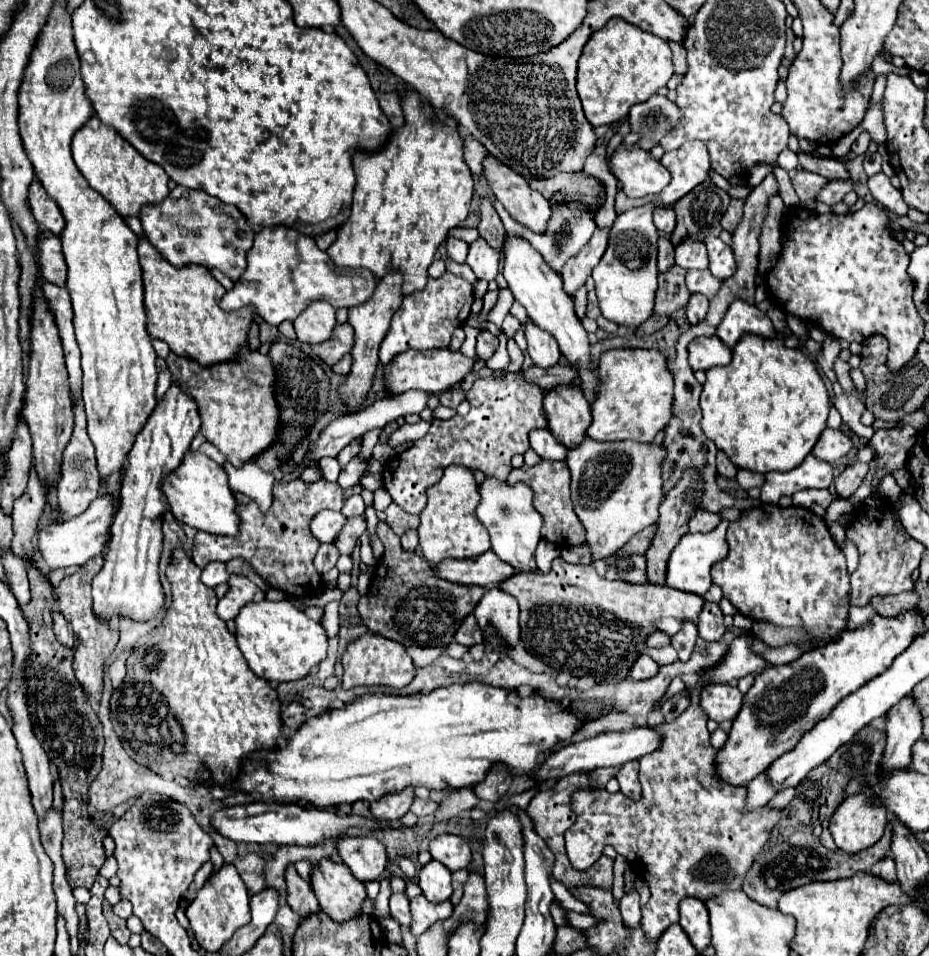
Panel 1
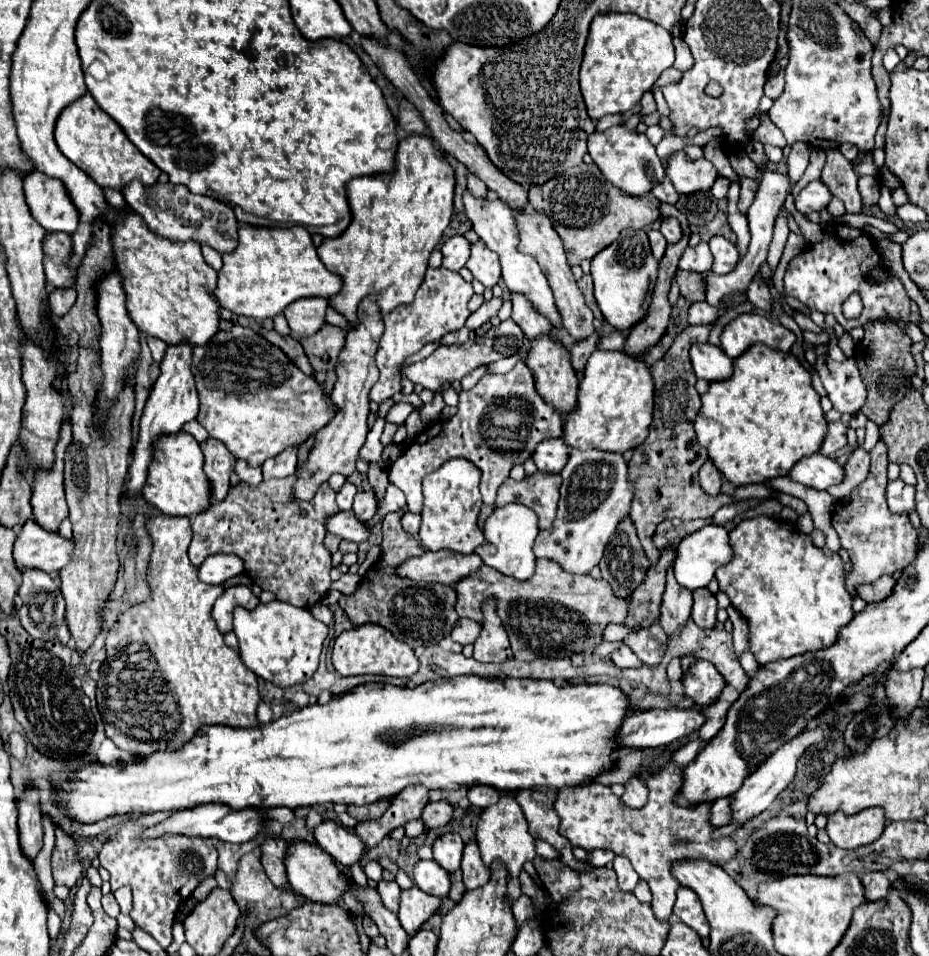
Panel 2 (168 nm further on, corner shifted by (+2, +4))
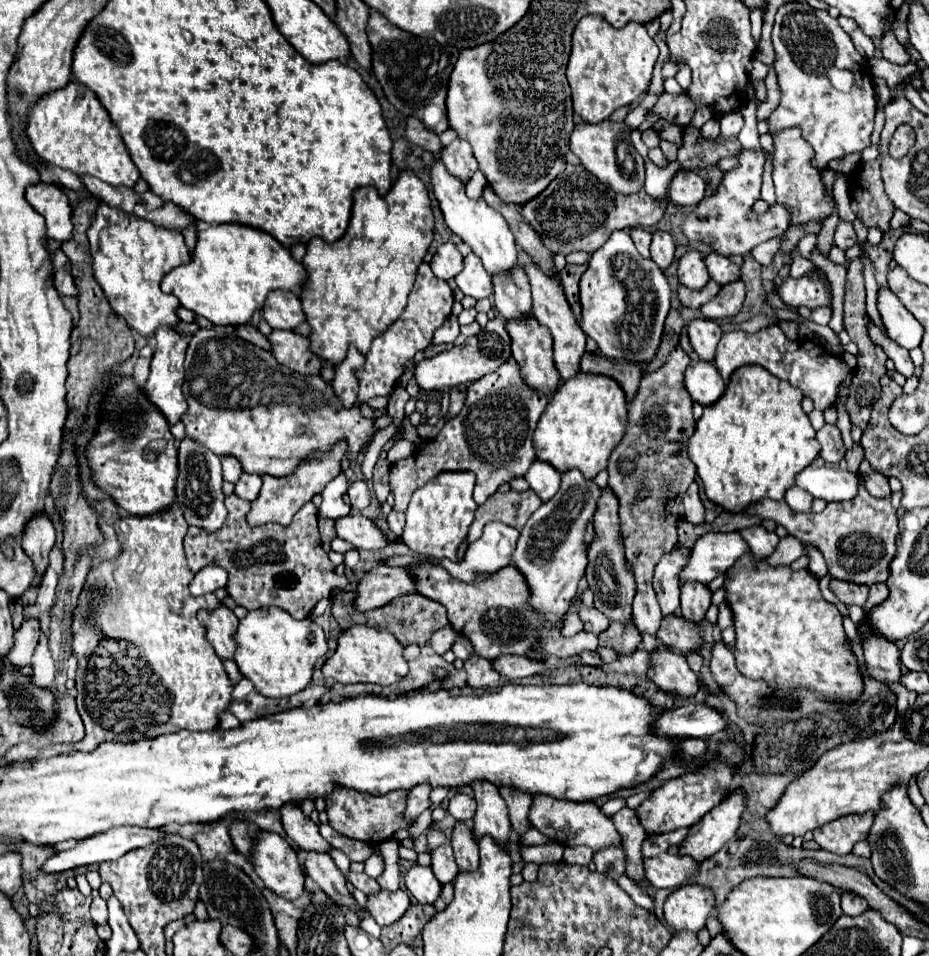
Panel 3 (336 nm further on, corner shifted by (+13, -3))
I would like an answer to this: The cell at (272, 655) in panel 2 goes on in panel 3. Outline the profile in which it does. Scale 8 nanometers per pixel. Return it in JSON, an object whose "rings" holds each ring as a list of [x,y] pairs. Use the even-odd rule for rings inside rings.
{"rings":[[[275,606],[251,610],[239,620],[239,628],[233,638],[237,642],[233,658],[241,674],[253,682],[257,692],[269,698],[293,696],[303,690],[311,682],[315,660],[327,652],[327,640],[321,626],[317,626],[311,618],[295,620]]]}

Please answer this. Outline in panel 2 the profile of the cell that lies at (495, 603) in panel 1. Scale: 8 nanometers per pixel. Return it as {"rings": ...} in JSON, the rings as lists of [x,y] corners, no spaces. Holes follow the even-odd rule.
{"rings":[[[494,601],[484,603],[482,633],[474,643],[474,659],[480,663],[504,663],[512,657],[508,635],[496,615]]]}

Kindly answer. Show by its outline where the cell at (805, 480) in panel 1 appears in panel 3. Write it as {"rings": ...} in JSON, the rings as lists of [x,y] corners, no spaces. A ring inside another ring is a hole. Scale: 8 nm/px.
{"rings":[[[807,466],[797,474],[795,484],[827,502],[851,500],[859,488],[855,474],[833,466]]]}

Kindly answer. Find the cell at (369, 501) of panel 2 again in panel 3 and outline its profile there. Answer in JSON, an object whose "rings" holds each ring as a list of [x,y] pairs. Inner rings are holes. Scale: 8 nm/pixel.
{"rings":[[[359,480],[349,486],[349,498],[351,498],[351,508],[353,510],[363,510],[371,502],[371,492],[367,488],[367,482]]]}

